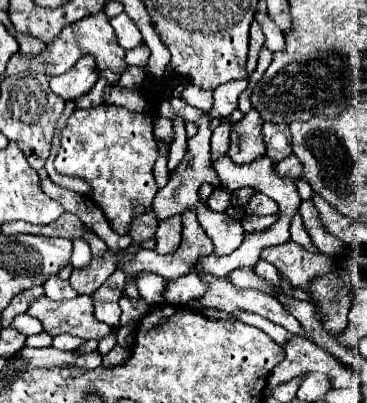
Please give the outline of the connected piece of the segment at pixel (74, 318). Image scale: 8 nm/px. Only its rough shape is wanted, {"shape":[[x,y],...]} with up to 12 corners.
{"shape":[[91,295],[29,305],[49,335],[99,341],[113,331],[95,319]]}

